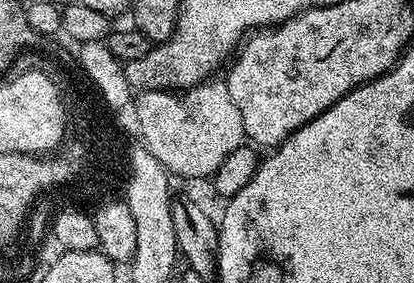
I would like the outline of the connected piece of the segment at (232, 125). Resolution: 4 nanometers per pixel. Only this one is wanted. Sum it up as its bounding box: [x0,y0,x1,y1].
[136,78,245,180]

